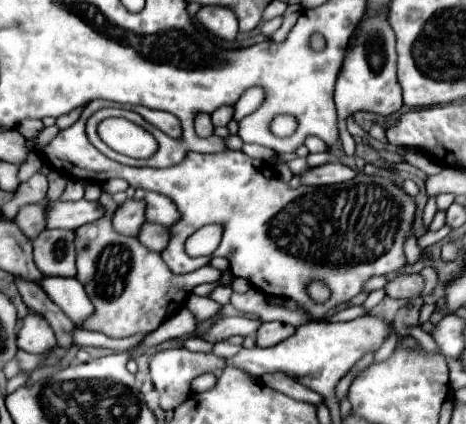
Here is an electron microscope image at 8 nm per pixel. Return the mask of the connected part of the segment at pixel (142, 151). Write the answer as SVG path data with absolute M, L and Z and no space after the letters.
M105 119L99 123L98 134L113 151L127 157L146 159L157 151L157 141L153 135L127 119Z

